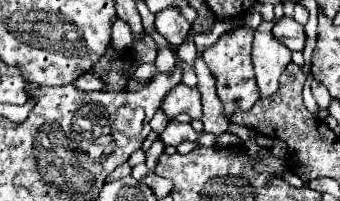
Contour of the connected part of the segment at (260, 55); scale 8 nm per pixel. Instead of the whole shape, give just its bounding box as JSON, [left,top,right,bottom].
[253,21,291,97]

